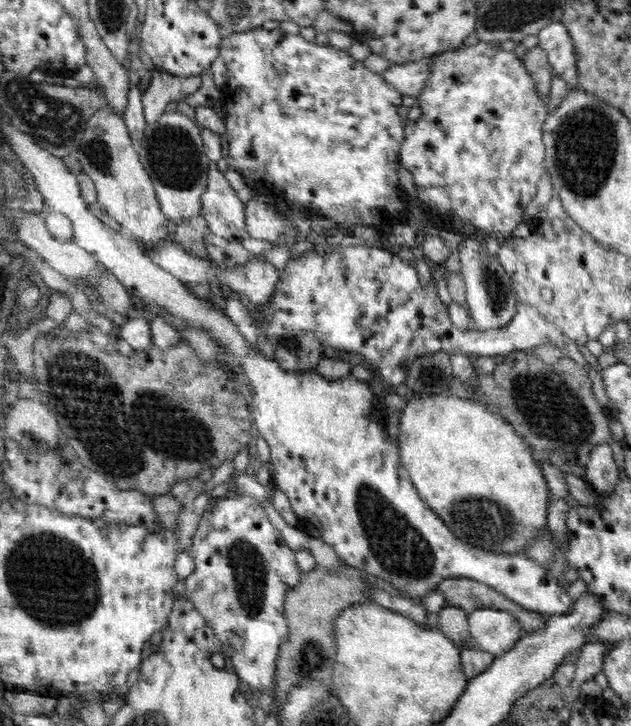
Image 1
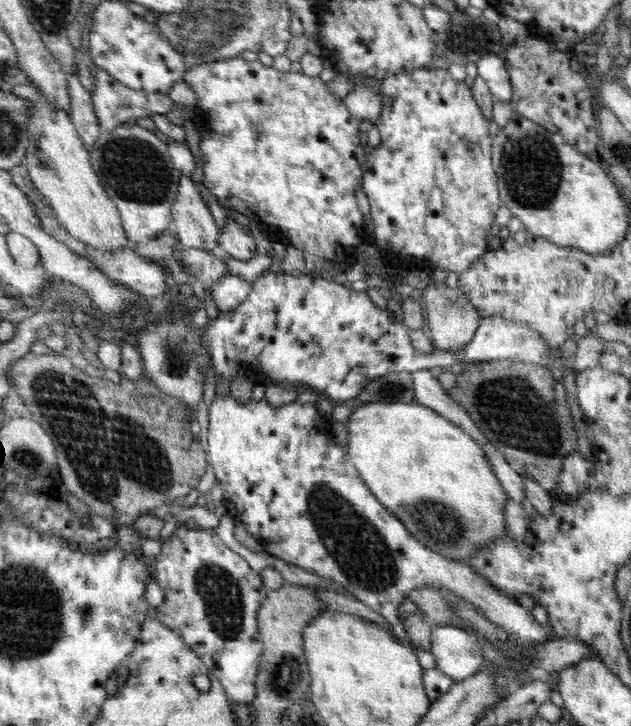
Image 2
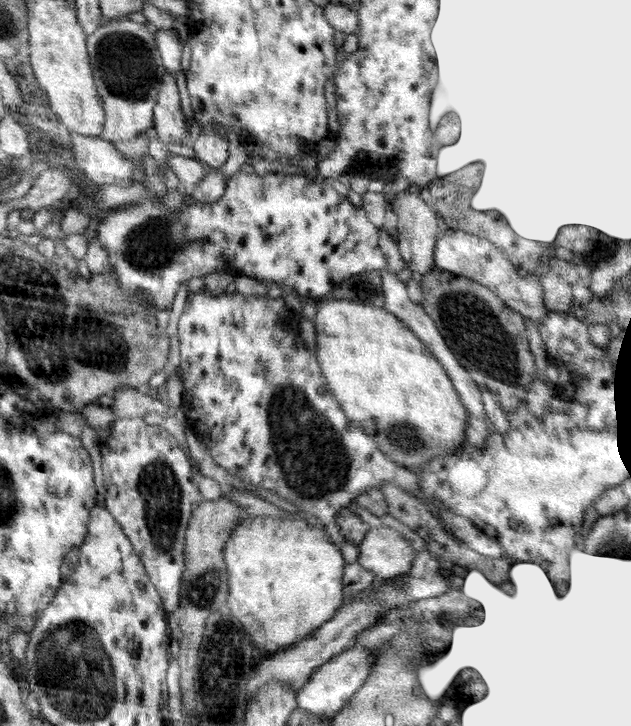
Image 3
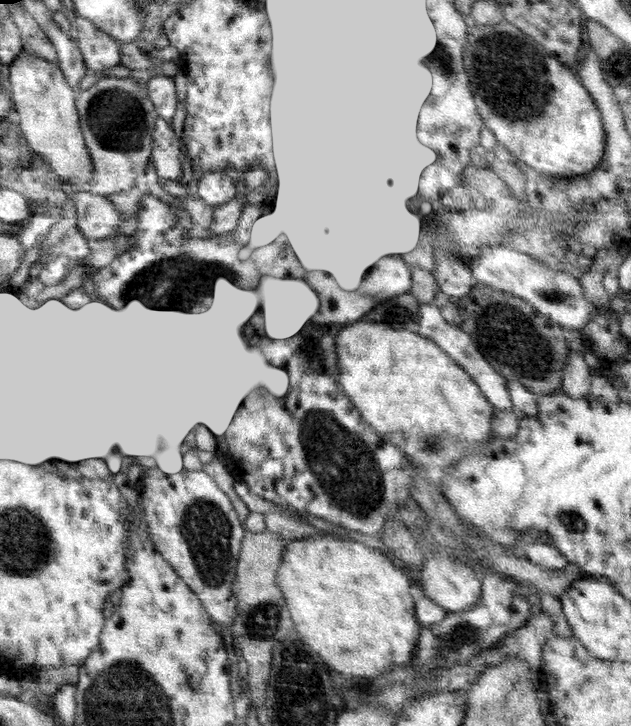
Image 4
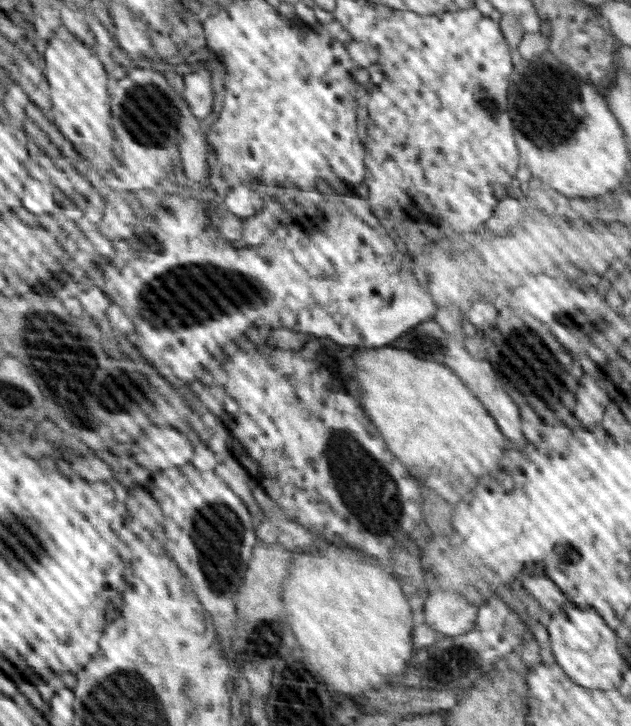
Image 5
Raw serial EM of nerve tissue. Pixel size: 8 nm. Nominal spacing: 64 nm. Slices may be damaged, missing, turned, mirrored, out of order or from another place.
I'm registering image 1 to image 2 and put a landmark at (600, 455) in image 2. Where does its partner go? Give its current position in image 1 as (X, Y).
(628, 442)

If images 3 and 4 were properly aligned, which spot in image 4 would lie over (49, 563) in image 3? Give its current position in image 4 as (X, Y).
(92, 609)

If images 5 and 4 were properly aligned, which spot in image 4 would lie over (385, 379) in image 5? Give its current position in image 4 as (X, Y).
(360, 352)

